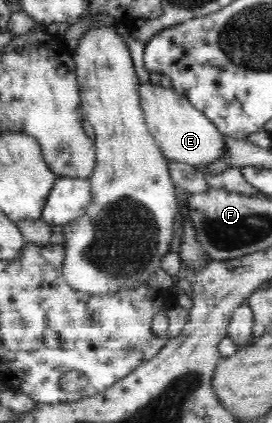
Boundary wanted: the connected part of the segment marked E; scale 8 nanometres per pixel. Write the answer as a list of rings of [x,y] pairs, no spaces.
[[[149,81],[140,84],[138,94],[147,128],[160,151],[169,161],[206,167],[226,154],[227,137],[220,134],[212,121],[199,113],[190,102],[180,97],[173,88],[167,89],[161,85],[151,84]]]

